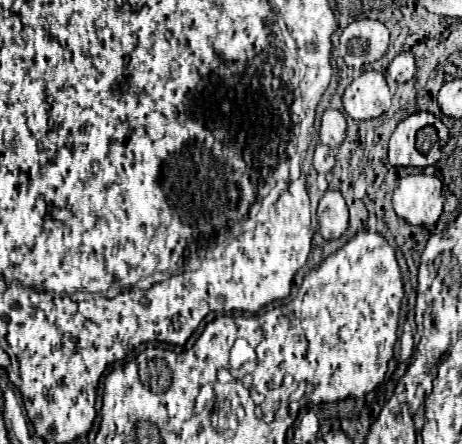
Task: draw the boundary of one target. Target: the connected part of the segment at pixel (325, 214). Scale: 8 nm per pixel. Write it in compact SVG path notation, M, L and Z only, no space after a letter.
M326 190L318 204L318 230L326 240L336 240L348 228L348 208L338 190Z

